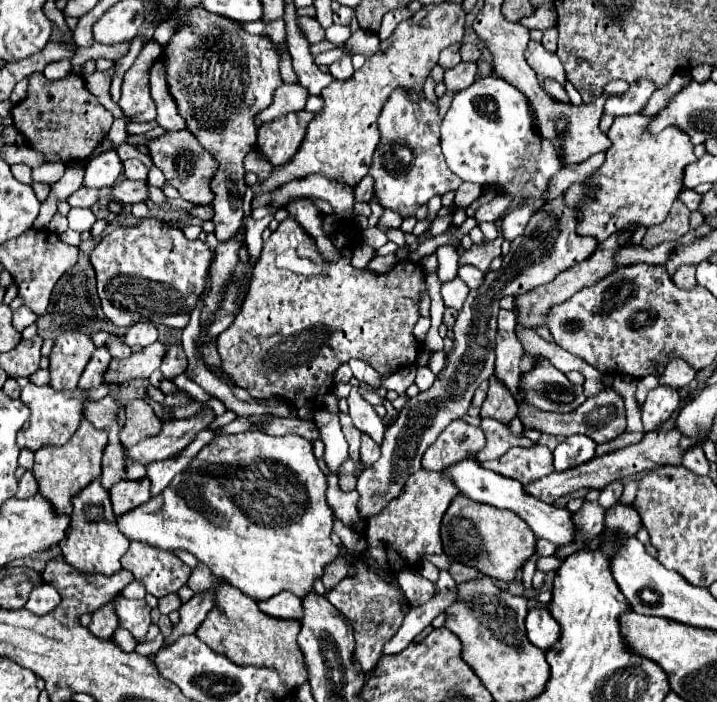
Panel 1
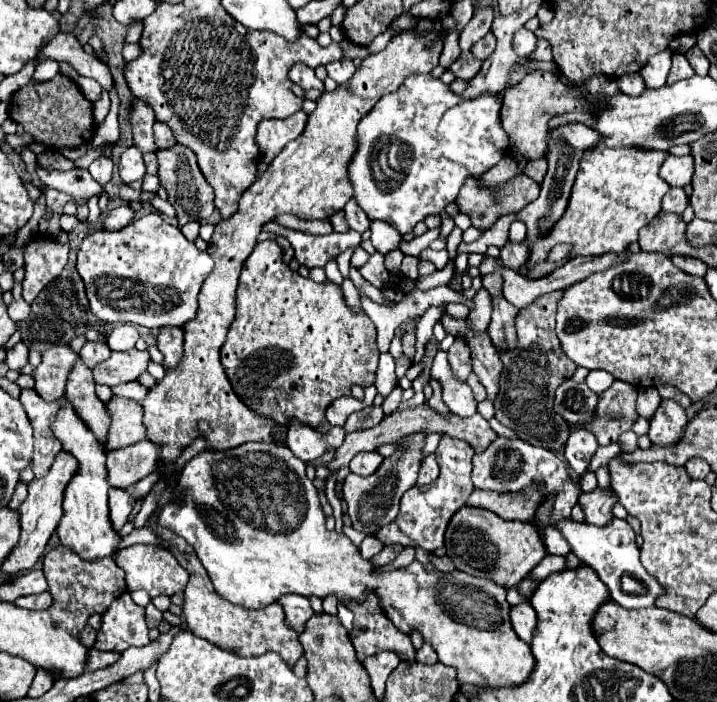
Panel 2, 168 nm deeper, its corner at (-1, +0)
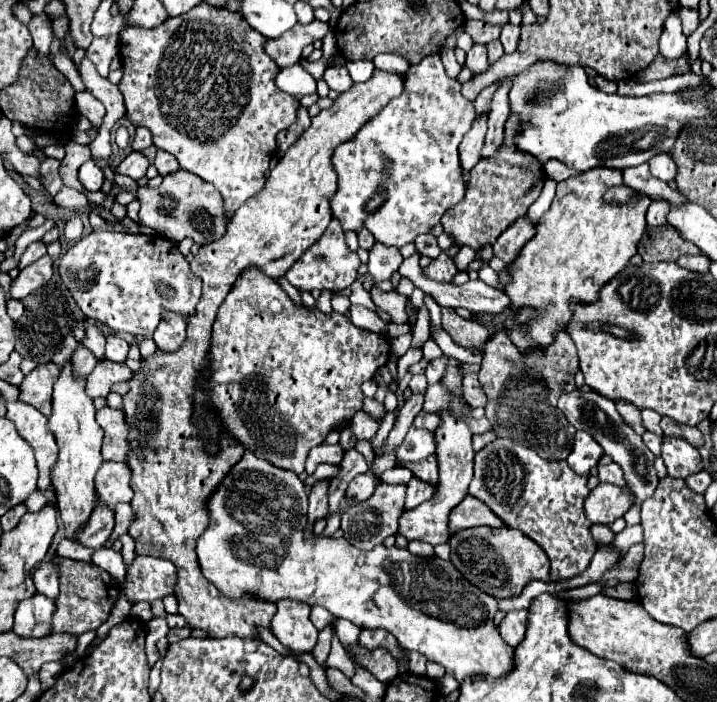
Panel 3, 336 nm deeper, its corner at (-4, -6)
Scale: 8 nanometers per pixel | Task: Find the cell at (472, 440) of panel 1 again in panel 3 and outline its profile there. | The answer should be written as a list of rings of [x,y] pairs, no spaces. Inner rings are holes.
[[[411,478],[411,482],[407,484],[407,500],[405,500],[405,510],[411,510],[415,506],[419,506],[421,502],[427,502],[435,492],[435,486],[429,482],[421,482],[419,478]]]

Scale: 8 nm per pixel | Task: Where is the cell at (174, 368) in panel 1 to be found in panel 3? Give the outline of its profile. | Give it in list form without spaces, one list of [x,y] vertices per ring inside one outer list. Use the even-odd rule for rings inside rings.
[[[163,314],[163,322],[157,326],[153,340],[159,350],[163,352],[175,352],[185,342],[185,320],[175,318],[175,314]]]

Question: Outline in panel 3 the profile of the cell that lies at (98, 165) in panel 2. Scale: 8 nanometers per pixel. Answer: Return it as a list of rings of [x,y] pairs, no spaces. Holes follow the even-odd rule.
[[[87,160],[81,168],[79,168],[79,180],[81,184],[89,190],[89,192],[97,192],[103,186],[103,172],[101,168],[95,164],[95,160]]]

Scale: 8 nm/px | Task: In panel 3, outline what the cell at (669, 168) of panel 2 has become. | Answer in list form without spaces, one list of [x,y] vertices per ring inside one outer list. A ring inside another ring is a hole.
[[[659,154],[657,158],[651,158],[649,162],[649,168],[651,168],[651,174],[663,182],[671,182],[675,180],[675,174],[677,174],[677,164],[673,158],[669,158],[669,154]]]

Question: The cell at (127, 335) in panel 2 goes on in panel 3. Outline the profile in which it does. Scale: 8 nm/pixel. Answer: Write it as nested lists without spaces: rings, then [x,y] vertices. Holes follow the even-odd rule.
[[[109,336],[107,338],[107,348],[105,348],[105,358],[113,362],[123,362],[129,354],[129,342],[119,338],[119,336]]]

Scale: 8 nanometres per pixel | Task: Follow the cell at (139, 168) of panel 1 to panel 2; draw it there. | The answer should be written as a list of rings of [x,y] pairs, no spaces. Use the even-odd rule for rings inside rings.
[[[130,146],[122,152],[118,172],[120,172],[122,182],[126,182],[126,184],[144,178],[146,168],[144,168],[144,162],[142,162],[142,152],[136,146]]]

